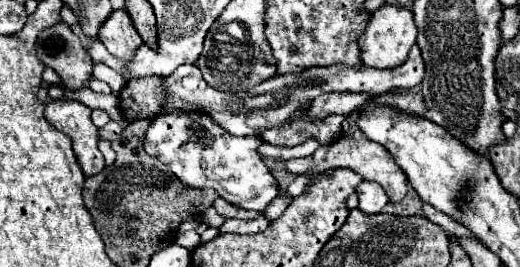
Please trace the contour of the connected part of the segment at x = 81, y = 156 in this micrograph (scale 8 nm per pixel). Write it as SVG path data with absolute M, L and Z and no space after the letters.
M50 100L46 104L46 120L72 140L74 154L86 176L96 176L104 168L102 152L98 150L98 128L90 120L92 110L78 100Z

